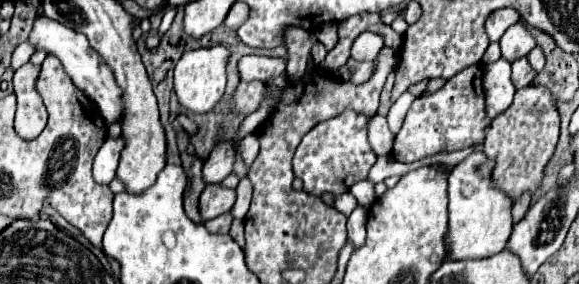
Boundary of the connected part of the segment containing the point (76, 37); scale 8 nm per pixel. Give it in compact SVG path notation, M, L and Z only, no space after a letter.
M36 17L34 19L34 27L30 31L30 37L28 37L28 43L36 47L36 51L46 51L48 55L54 55L62 61L64 65L64 71L70 75L72 83L86 93L86 97L90 97L102 117L106 119L106 123L112 123L116 119L122 117L122 103L118 103L118 95L122 91L118 91L118 85L114 83L114 75L110 69L106 69L106 63L102 63L102 57L90 47L86 35L62 25L60 21L54 21L54 19L48 19L48 17Z

